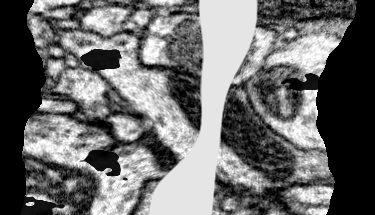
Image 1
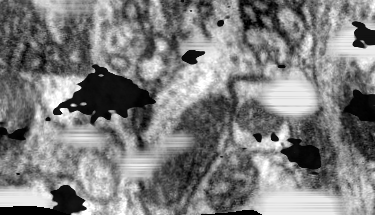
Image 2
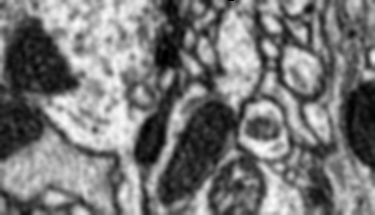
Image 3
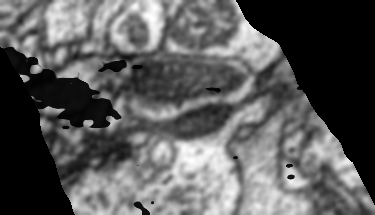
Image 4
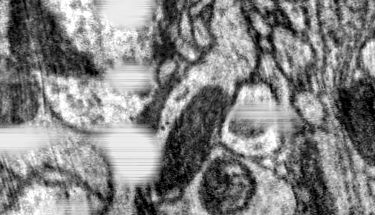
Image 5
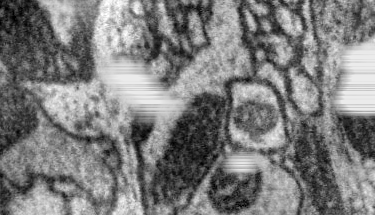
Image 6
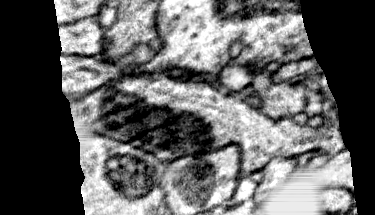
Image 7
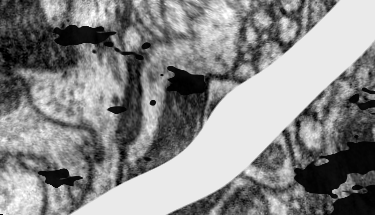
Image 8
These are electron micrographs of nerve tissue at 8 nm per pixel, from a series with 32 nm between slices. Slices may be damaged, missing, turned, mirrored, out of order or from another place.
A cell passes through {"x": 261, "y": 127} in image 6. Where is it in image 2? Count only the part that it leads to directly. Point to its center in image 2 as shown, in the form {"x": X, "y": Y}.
{"x": 261, "y": 124}

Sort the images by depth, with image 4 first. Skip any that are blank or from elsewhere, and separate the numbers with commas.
4, 3, 5, 8, 6, 2, 7, 1

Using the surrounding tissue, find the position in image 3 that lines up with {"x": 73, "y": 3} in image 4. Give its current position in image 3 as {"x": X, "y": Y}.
{"x": 316, "y": 84}

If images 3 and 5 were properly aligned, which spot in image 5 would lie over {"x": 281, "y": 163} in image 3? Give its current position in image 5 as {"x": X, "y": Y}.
{"x": 270, "y": 160}

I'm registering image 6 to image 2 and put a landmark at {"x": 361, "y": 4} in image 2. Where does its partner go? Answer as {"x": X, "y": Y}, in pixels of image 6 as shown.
{"x": 359, "y": 3}

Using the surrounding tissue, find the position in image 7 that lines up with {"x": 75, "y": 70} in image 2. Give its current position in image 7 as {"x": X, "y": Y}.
{"x": 217, "y": 5}

